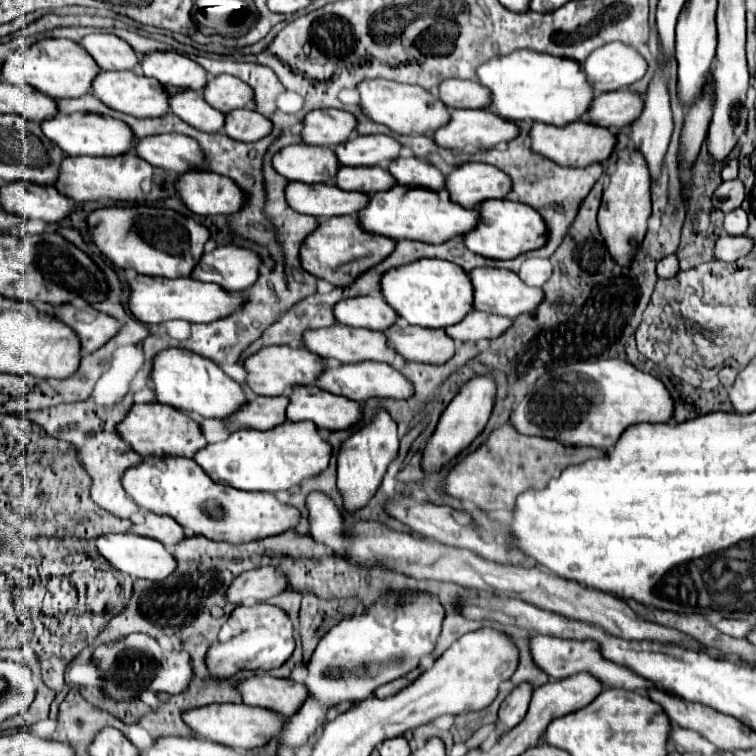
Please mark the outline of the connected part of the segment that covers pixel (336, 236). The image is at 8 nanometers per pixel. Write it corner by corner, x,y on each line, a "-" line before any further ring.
343,215
343,217
331,217
319,223
319,227
305,239
301,247
301,265
311,275
321,277
335,287
349,287
359,275
387,259
397,247
397,241
369,233
359,227
359,219
355,215

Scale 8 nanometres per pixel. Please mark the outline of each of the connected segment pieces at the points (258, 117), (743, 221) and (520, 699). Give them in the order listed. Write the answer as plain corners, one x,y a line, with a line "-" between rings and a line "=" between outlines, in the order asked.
235,109
225,115
225,133
237,141
259,141
273,131
273,123
253,109
=
741,207
725,215
725,223
723,223
725,233
743,235
747,231
747,227
749,227
749,219
747,219
747,213
=
525,681
525,683
519,683
519,685
507,695
507,699
501,703
499,721
503,721
507,729
513,729
517,723
521,723
521,719
523,719
525,713
527,713
527,707
529,707
531,693
533,693
533,685

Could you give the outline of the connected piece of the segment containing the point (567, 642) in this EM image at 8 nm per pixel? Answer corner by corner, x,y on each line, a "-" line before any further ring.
535,635
531,639
531,653
533,653
535,663
553,679
565,679
565,677
571,677
571,675
577,675
577,673
585,671
589,675
597,675
597,679
601,683
605,683
605,687
619,687
619,689
627,689
627,691
655,687
653,681
643,679
635,671
629,671
627,667
621,667
621,665
605,659
601,655
601,645
593,639
575,641
575,639
557,639
557,637
551,637
551,635

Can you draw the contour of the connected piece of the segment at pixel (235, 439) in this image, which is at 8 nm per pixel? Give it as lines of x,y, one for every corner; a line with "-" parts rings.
311,421
285,423
277,429
257,431
241,429
231,433
227,441
207,445
195,455
195,461
205,473
217,481
243,491
289,491
299,487
303,479
321,475
331,459
331,445
319,435
319,429

